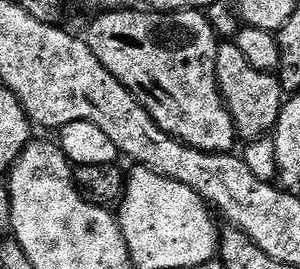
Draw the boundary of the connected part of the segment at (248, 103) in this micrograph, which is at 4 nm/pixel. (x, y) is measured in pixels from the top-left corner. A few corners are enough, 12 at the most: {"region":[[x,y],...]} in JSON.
{"region":[[219,44],[216,79],[243,142],[273,134],[284,104],[275,74]]}

